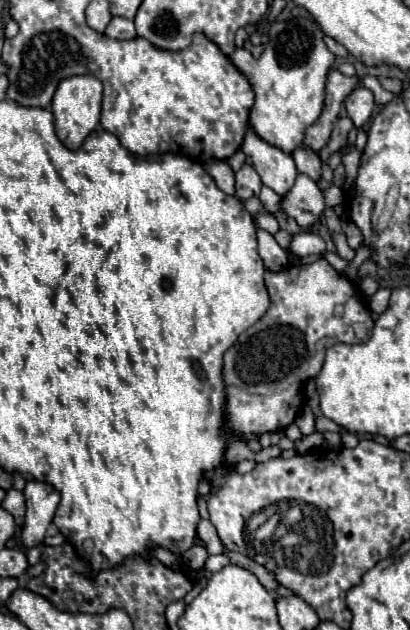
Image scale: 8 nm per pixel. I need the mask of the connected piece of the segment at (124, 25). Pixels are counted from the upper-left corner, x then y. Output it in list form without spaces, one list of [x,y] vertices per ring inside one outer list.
[[[114,17],[106,29],[106,35],[112,39],[134,39],[136,37],[134,21],[126,17]]]

